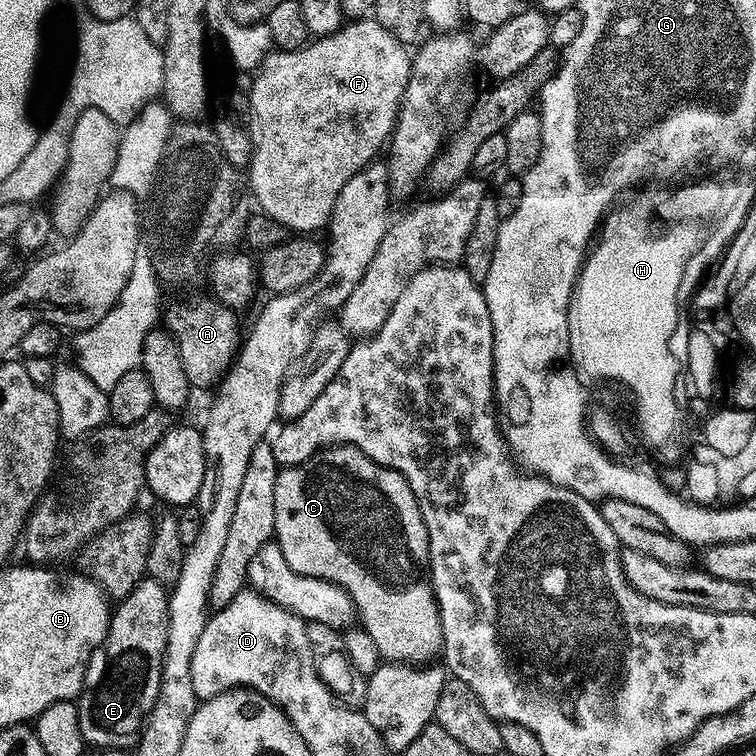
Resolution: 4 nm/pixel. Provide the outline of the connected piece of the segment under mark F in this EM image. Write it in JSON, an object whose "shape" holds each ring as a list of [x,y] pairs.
{"shape":[[[356,18],[356,19],[353,19],[353,20],[352,20],[352,21],[351,21],[351,22],[348,22],[348,23],[345,23],[345,24],[344,24],[344,25],[343,25],[343,26],[342,26],[342,27],[341,27],[341,28],[339,28],[339,29],[338,29],[338,31],[336,31],[336,32],[335,32],[335,34],[333,34],[333,35],[332,35],[332,36],[321,36],[321,37],[319,37],[319,38],[316,38],[316,39],[313,39],[313,40],[312,40],[312,41],[311,41],[311,42],[309,42],[309,43],[307,43],[307,44],[305,44],[305,45],[304,45],[304,47],[302,47],[302,48],[299,48],[299,49],[298,49],[298,50],[294,50],[294,51],[293,51],[293,52],[281,52],[281,51],[279,51],[279,50],[272,50],[272,51],[270,51],[270,52],[269,52],[269,53],[268,53],[268,55],[267,55],[267,56],[266,56],[266,57],[265,57],[265,59],[264,59],[264,60],[263,60],[263,61],[261,61],[261,63],[260,63],[260,64],[259,64],[259,67],[258,67],[258,71],[257,71],[257,72],[256,72],[256,73],[255,73],[255,75],[253,75],[253,76],[252,76],[252,77],[254,77],[254,78],[253,78],[253,80],[252,80],[252,92],[251,92],[251,91],[250,91],[250,116],[251,116],[251,119],[253,119],[253,118],[254,118],[254,119],[256,119],[256,128],[255,128],[255,127],[254,127],[254,147],[253,147],[253,149],[252,149],[252,159],[251,159],[251,161],[250,161],[250,167],[249,167],[249,168],[248,168],[248,169],[247,169],[247,172],[246,172],[246,180],[247,180],[247,183],[248,183],[248,184],[249,184],[249,185],[250,185],[250,192],[251,192],[251,195],[252,195],[252,196],[253,196],[253,197],[254,197],[254,200],[255,200],[255,196],[254,196],[254,195],[256,195],[256,200],[257,200],[257,202],[258,202],[258,203],[260,203],[260,204],[257,204],[257,205],[258,205],[258,208],[259,208],[259,211],[262,211],[262,212],[265,212],[265,213],[266,213],[266,215],[268,215],[268,216],[269,216],[269,217],[270,217],[270,218],[274,218],[274,219],[275,219],[275,220],[277,220],[277,221],[278,221],[278,222],[282,222],[282,223],[283,223],[283,224],[284,224],[284,225],[286,225],[286,226],[287,226],[287,227],[288,227],[288,228],[289,228],[289,229],[290,229],[290,230],[291,230],[291,231],[292,231],[292,232],[293,232],[293,233],[296,233],[296,234],[312,234],[312,233],[315,233],[315,232],[312,232],[312,231],[314,231],[314,230],[315,230],[315,228],[320,228],[320,229],[323,229],[323,228],[324,228],[324,227],[325,227],[325,225],[327,225],[327,222],[328,222],[328,218],[329,218],[329,216],[331,216],[331,215],[332,215],[332,211],[333,211],[333,210],[334,210],[334,202],[335,202],[335,201],[336,201],[336,199],[337,199],[337,198],[338,198],[338,190],[342,190],[342,186],[346,186],[346,182],[350,182],[350,178],[354,178],[354,174],[358,174],[358,173],[359,173],[359,172],[360,172],[360,171],[361,171],[361,170],[363,170],[363,168],[365,168],[365,166],[366,166],[366,165],[367,165],[367,164],[370,164],[370,163],[373,163],[373,161],[375,161],[375,160],[376,160],[376,159],[377,159],[377,156],[376,156],[376,151],[378,151],[378,150],[379,150],[379,148],[380,148],[380,147],[382,147],[382,146],[383,146],[383,144],[384,144],[384,147],[385,147],[385,144],[386,144],[386,141],[387,141],[387,140],[388,140],[388,139],[389,139],[389,137],[391,137],[391,134],[392,134],[392,130],[393,130],[393,128],[395,128],[395,127],[396,127],[396,116],[397,116],[397,115],[398,115],[398,113],[399,113],[399,112],[400,112],[400,103],[401,103],[401,102],[403,102],[403,101],[404,101],[404,91],[405,91],[405,90],[406,90],[406,86],[407,86],[407,85],[408,85],[408,79],[409,79],[409,78],[410,78],[410,70],[411,70],[411,69],[412,69],[412,56],[411,56],[411,55],[410,55],[410,52],[409,52],[409,49],[408,49],[408,48],[407,48],[407,47],[406,47],[406,45],[404,45],[404,44],[403,44],[403,43],[402,43],[402,42],[398,42],[398,38],[394,38],[394,34],[390,34],[390,30],[386,30],[386,29],[385,29],[385,28],[383,28],[383,26],[382,26],[382,25],[381,25],[381,24],[379,24],[379,23],[378,23],[378,22],[377,22],[377,21],[376,21],[376,19],[375,19],[375,18]]]}

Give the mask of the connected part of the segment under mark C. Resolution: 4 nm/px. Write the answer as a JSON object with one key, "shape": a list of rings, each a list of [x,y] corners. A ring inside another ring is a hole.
{"shape":[[[329,446],[311,456],[306,462],[281,467],[276,485],[274,486],[274,543],[282,550],[282,558],[290,562],[290,570],[298,574],[306,574],[310,578],[322,578],[326,582],[334,582],[346,590],[352,600],[355,615],[358,617],[359,627],[374,640],[374,645],[385,661],[404,664],[407,666],[424,666],[441,655],[444,647],[442,622],[440,611],[436,605],[436,595],[432,589],[430,579],[430,565],[428,563],[428,531],[426,522],[420,513],[420,503],[414,498],[406,478],[392,468],[384,468],[374,462],[365,452],[360,452],[351,446]]]}

